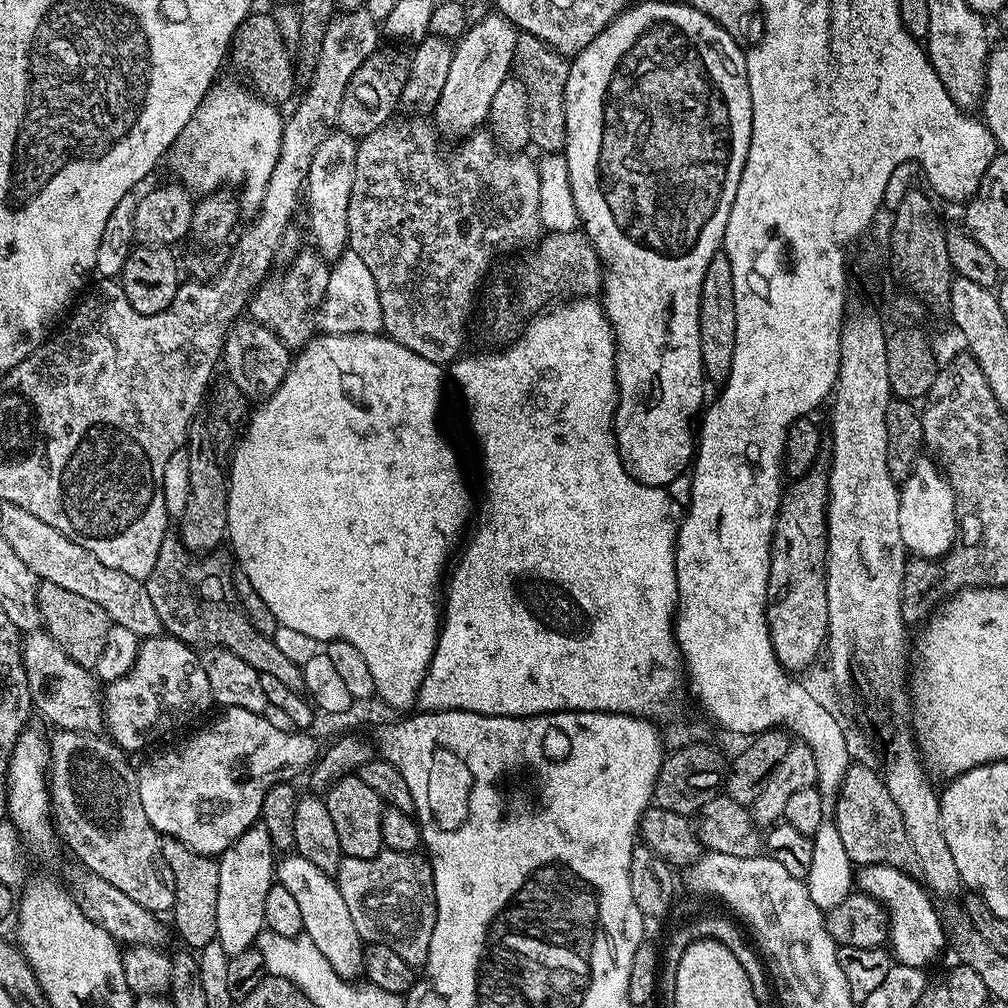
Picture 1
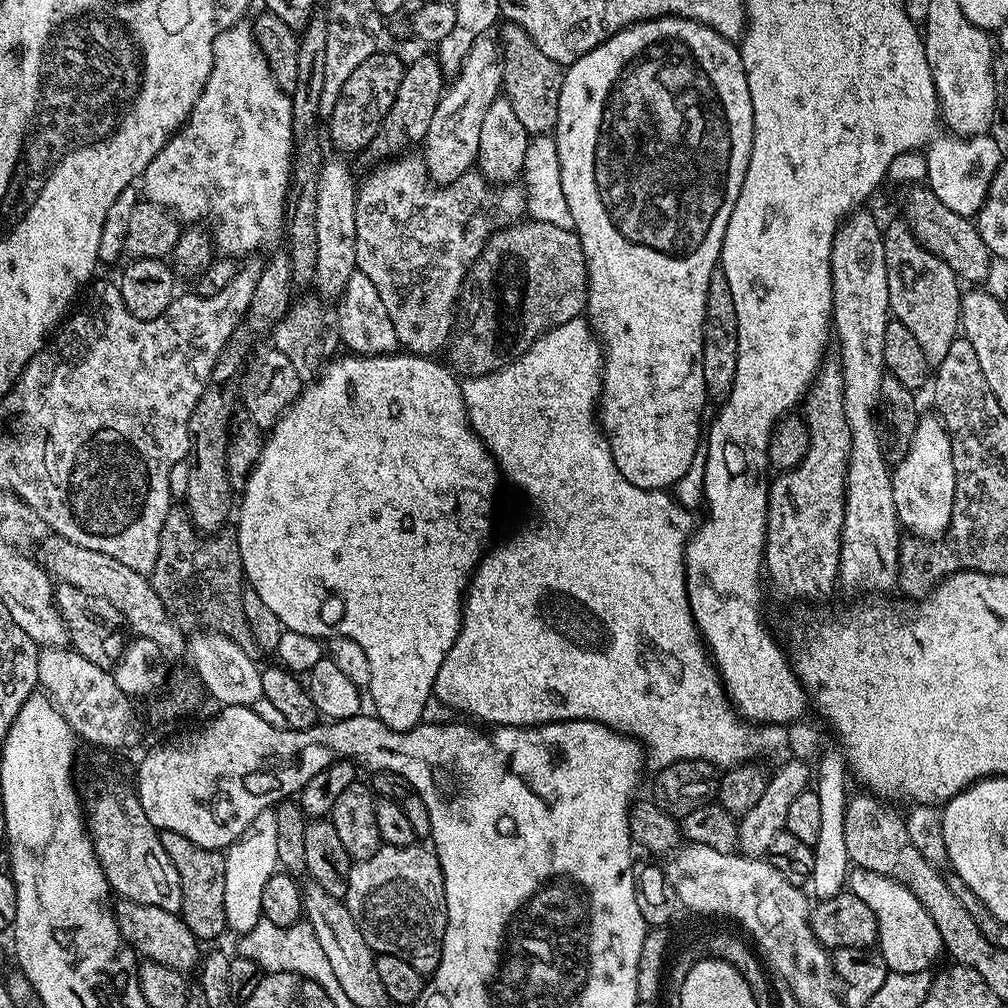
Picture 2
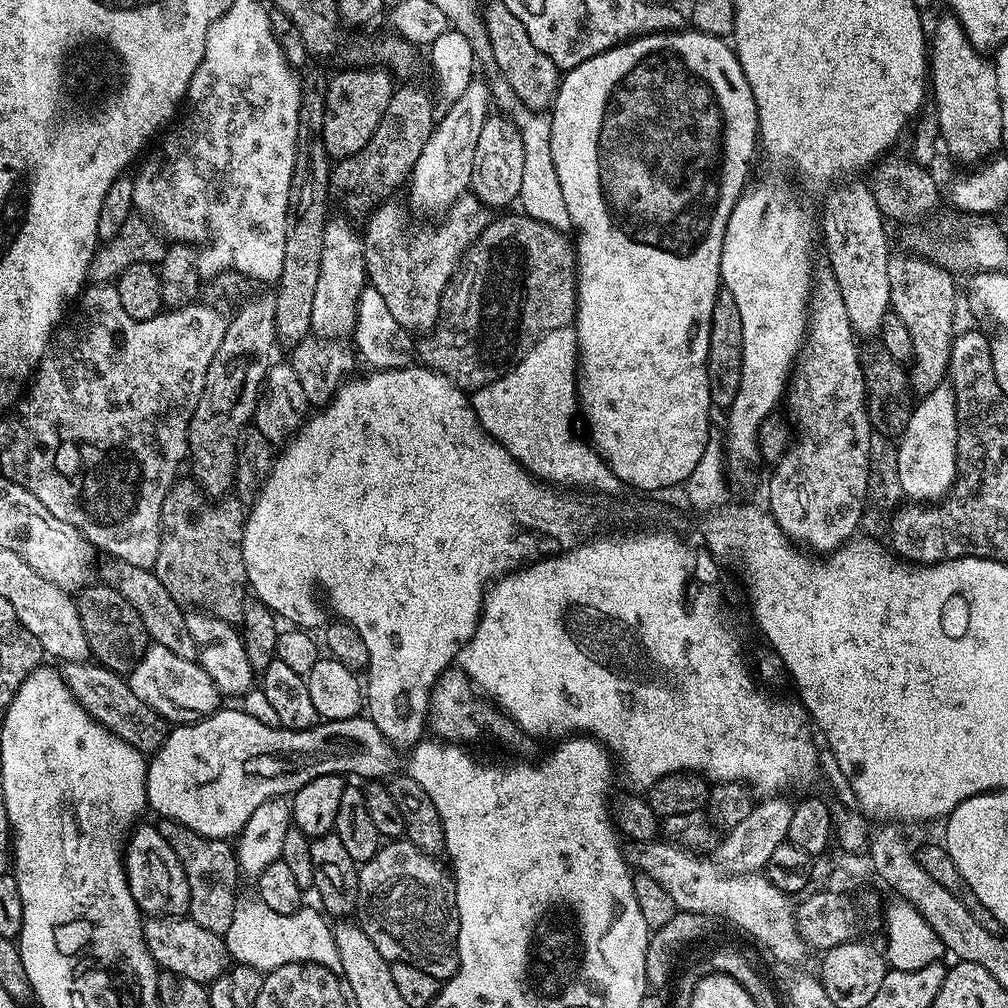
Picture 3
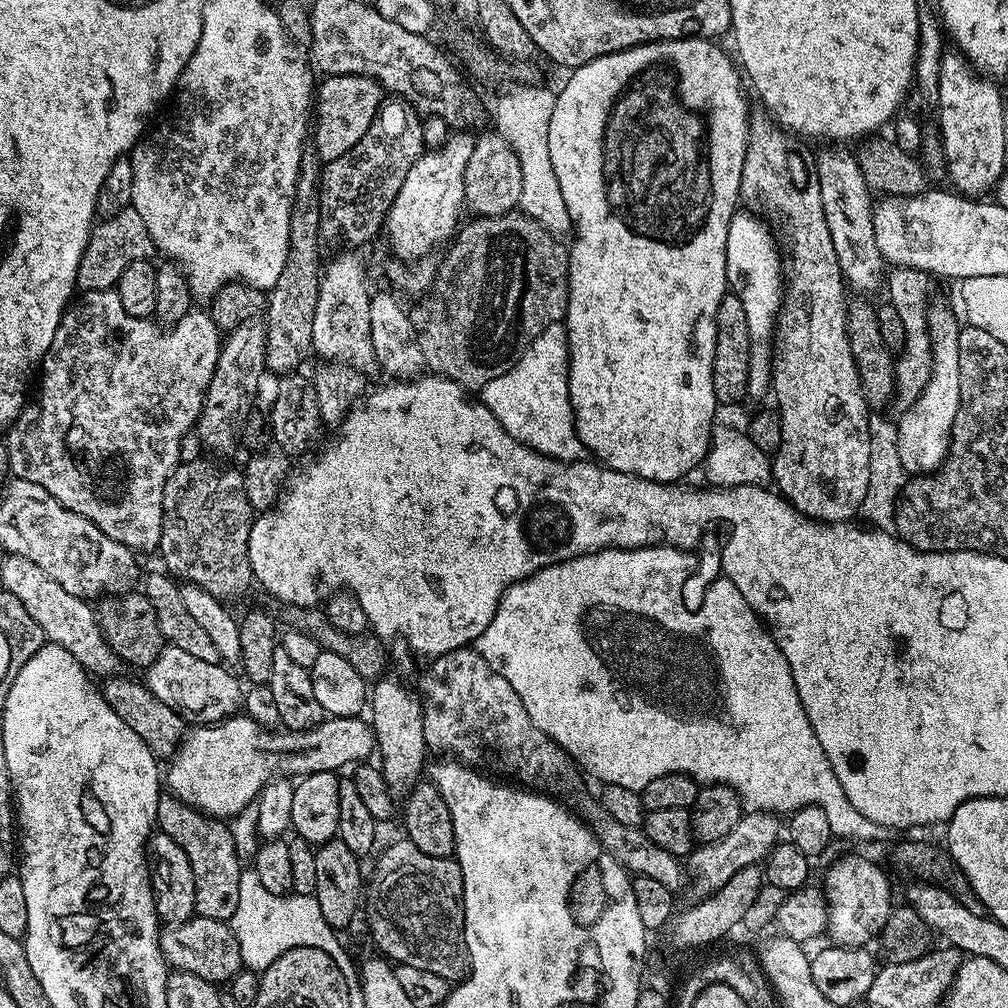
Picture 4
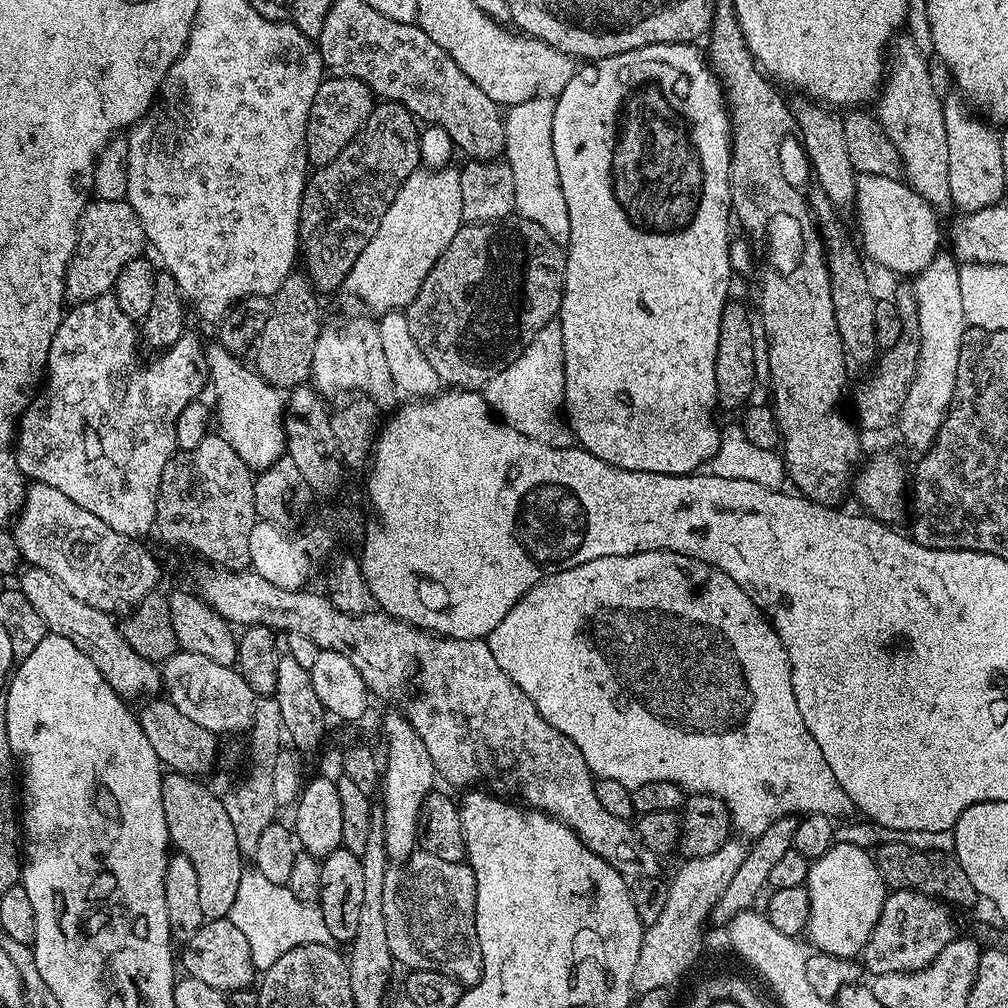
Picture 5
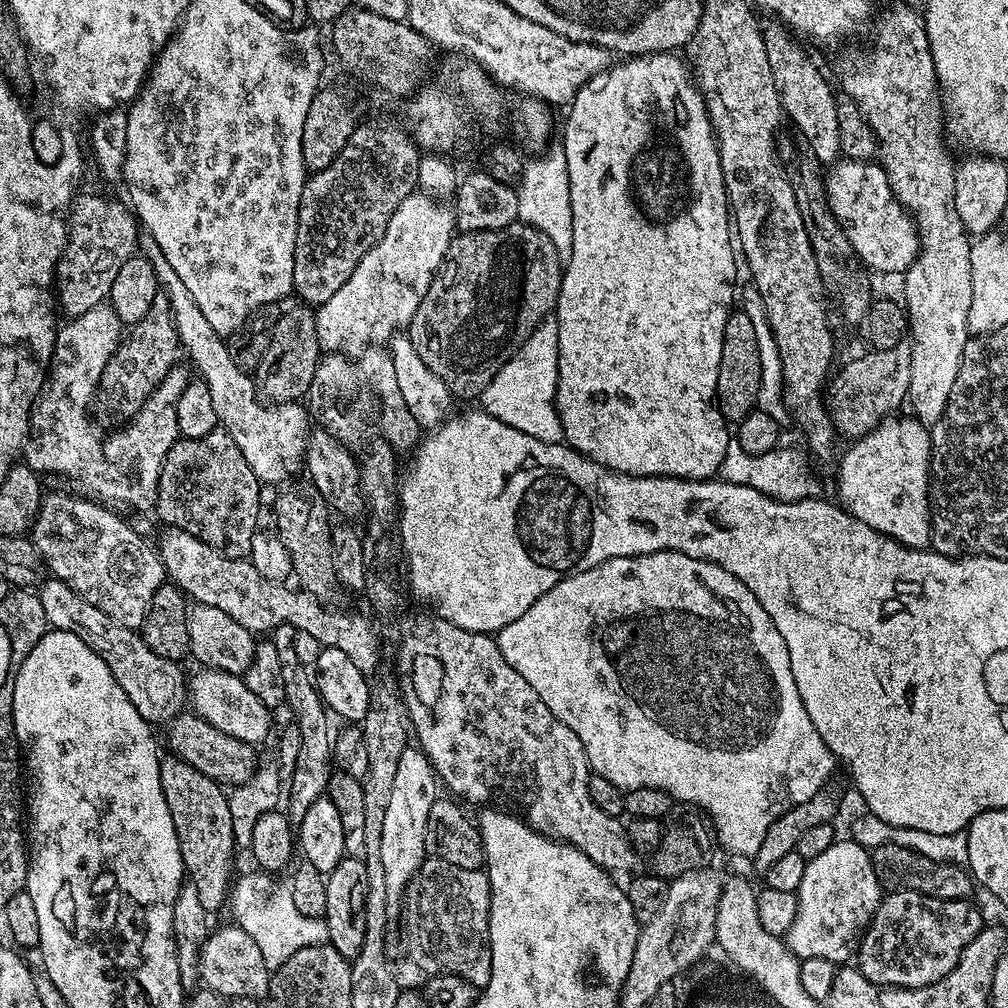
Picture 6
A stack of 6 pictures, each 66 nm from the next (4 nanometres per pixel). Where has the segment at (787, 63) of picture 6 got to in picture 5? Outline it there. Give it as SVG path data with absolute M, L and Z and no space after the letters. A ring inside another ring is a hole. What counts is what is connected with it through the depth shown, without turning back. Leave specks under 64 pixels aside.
M812 102L804 103L808 104L795 105L794 124L798 132L800 128L800 140L804 143L804 152L808 155L813 170L816 171L815 183L822 190L826 190L830 202L835 204L837 209L844 210L847 204L849 207L856 199L858 173L850 162L850 153L846 151L846 130L843 119L827 107L817 106Z

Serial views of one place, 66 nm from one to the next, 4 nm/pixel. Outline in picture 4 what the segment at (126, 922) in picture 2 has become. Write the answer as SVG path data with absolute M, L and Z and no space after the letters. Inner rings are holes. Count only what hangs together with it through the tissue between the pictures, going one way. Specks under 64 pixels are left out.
M193 916L186 923L167 925L161 929L160 952L173 971L198 975L203 981L217 986L231 981L242 971L242 954L238 938L223 920Z

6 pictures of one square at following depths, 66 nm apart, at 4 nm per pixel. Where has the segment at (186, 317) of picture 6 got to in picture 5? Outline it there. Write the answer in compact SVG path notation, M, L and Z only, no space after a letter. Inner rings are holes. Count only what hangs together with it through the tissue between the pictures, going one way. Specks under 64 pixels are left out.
M219 342L209 343L204 349L204 361L208 363L210 377L210 392L216 395L214 404L214 420L220 423L219 435L224 437L230 446L234 446L234 454L246 462L253 470L263 470L270 467L275 460L286 452L286 437L284 435L284 414L286 411L286 396L281 389L267 384L260 373L239 364L237 357L228 352Z

